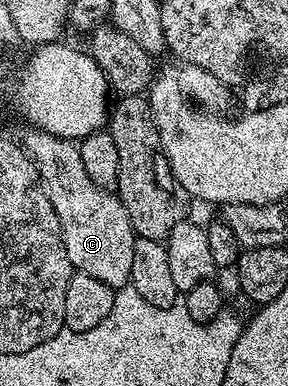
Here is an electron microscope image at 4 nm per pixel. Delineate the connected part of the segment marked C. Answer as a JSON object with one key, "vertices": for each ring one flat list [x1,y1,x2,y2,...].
{"vertices":[[31,127,21,137,23,150,31,156,39,172,39,183,47,194,53,211,61,223,65,255,72,270,93,275,111,289,120,289,128,284,133,271,133,243,136,235,129,223,129,215,118,196,110,189,97,187,81,163,79,146,57,135]]}

